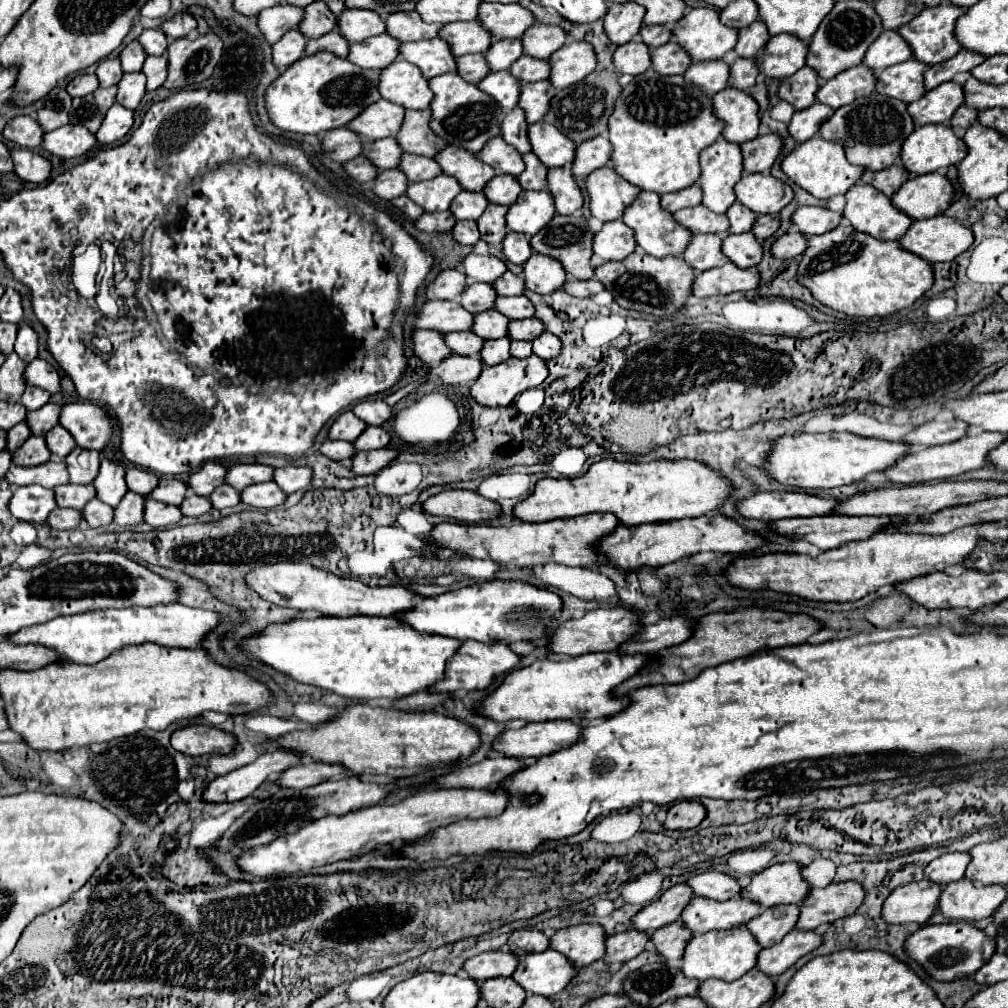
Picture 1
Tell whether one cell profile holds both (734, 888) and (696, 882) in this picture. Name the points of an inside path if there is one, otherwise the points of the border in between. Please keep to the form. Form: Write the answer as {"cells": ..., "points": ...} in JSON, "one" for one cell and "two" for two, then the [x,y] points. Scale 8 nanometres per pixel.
{"cells":"one","points":[[701,880]]}

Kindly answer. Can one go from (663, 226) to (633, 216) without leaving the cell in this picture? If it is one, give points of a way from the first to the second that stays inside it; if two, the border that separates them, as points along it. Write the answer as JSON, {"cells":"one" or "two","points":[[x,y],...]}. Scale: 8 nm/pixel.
{"cells":"one","points":[[647,220]]}

